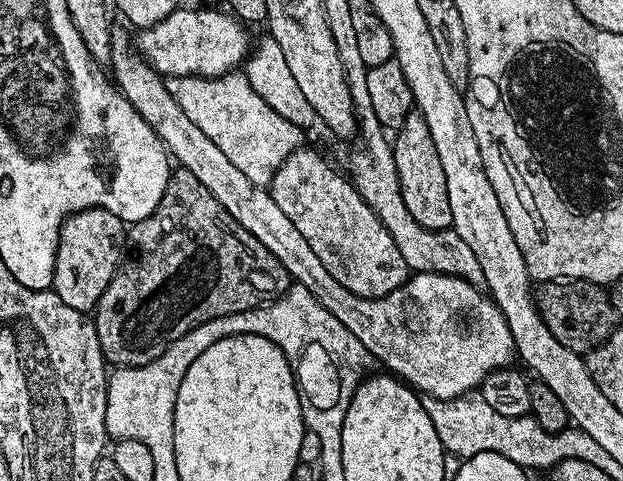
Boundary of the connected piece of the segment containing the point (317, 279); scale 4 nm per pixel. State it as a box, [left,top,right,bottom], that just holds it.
[111,28,516,399]

